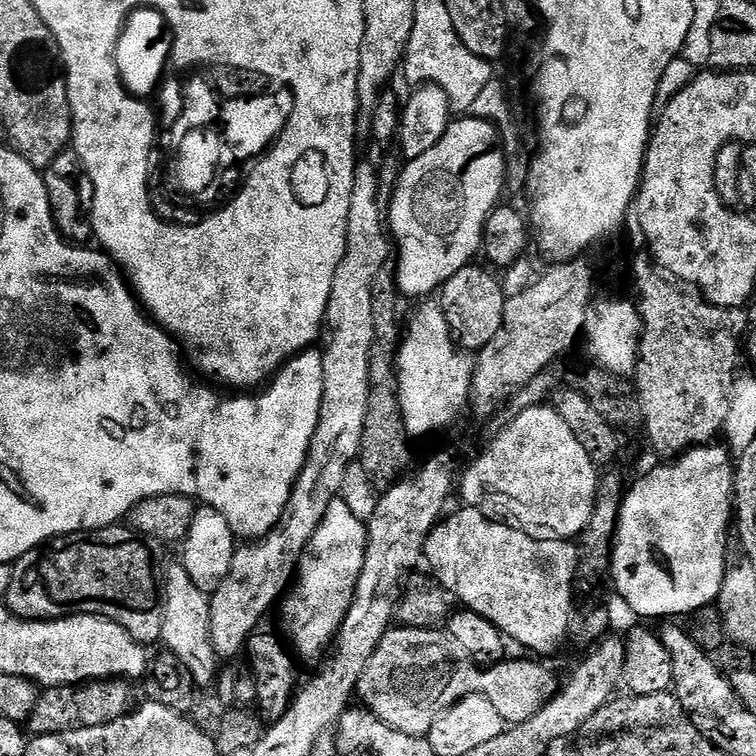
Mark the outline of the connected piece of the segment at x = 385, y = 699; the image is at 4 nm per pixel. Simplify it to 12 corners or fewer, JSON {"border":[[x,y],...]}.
{"border":[[396,626],[357,684],[359,703],[427,736],[470,695],[505,725],[558,691],[540,662],[483,668],[447,631]]}

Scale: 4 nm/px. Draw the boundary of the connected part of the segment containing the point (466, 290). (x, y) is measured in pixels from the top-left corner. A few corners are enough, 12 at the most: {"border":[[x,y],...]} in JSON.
{"border":[[463,267],[438,298],[461,347],[486,347],[500,331],[499,280]]}

